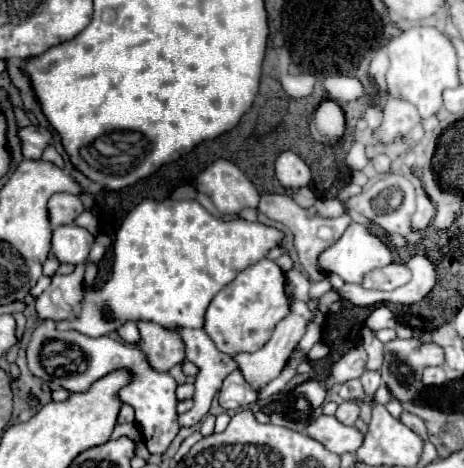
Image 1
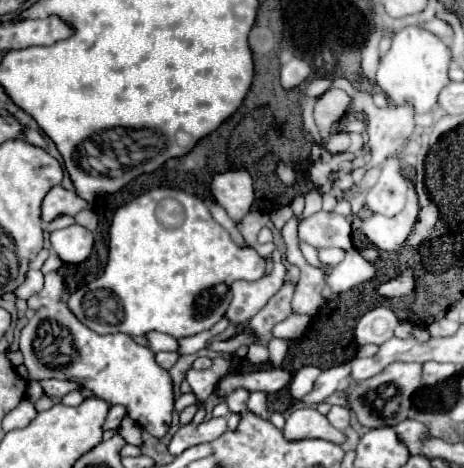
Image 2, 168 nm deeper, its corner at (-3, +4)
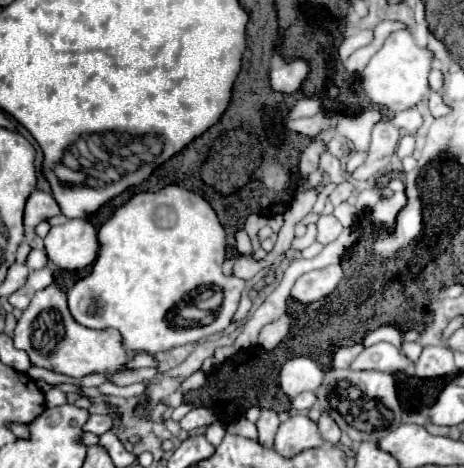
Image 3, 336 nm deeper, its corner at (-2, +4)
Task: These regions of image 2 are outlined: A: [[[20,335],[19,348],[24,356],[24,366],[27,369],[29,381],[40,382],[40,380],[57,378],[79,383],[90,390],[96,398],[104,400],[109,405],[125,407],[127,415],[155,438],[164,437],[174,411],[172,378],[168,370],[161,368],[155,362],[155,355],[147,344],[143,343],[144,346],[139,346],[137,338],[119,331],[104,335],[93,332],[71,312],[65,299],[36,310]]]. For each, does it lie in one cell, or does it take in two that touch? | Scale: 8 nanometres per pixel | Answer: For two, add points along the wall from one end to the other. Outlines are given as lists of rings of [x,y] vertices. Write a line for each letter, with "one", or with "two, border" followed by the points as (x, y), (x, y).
A: one

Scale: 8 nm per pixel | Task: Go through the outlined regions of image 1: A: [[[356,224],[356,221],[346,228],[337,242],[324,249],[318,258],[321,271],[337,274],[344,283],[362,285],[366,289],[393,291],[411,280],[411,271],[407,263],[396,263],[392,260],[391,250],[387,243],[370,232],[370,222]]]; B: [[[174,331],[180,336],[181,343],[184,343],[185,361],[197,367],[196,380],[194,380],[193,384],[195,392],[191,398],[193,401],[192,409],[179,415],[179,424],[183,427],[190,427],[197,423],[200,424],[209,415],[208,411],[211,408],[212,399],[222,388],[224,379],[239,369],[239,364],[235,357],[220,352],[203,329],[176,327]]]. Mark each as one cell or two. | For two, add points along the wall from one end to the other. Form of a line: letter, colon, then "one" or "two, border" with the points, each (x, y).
A: two, border (392, 262), (380, 267), (374, 267), (362, 279), (362, 284)
B: one

